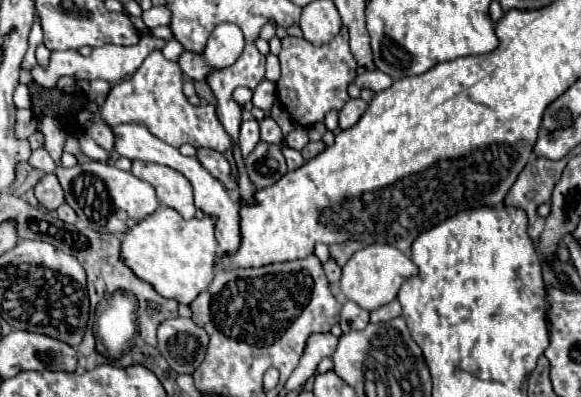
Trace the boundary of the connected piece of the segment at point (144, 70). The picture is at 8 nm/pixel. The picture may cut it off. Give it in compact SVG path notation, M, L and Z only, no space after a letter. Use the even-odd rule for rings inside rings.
M155 50L145 58L145 62L137 68L133 76L111 88L101 108L103 120L107 124L145 124L149 132L175 148L191 144L195 148L211 148L217 152L229 150L231 140L215 114L215 106L191 106L181 92L181 86L183 72L181 68L177 68L177 62L167 60L159 50Z

